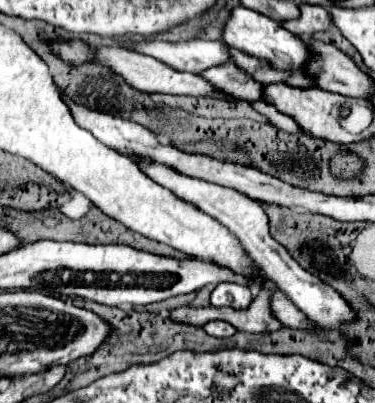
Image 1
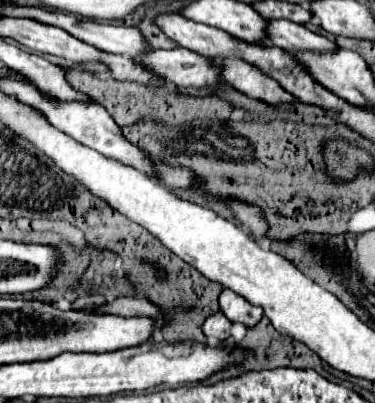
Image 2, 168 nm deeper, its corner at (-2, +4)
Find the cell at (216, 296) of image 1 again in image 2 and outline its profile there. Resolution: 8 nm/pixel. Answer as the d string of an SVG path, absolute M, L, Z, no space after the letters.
M223 290L221 292L219 306L221 306L221 312L231 322L239 322L245 328L253 328L263 318L263 308L257 308L257 306L249 304L247 300L243 300L239 294L235 294L231 290Z

